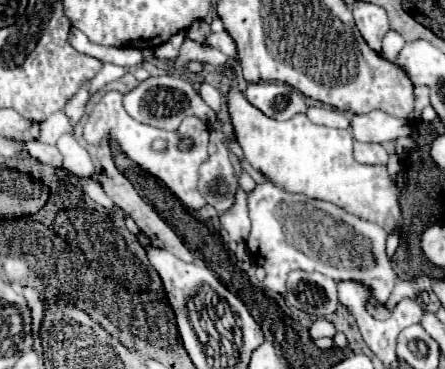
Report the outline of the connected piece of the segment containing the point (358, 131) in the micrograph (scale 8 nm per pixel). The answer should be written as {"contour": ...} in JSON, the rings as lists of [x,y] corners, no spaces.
{"contour":[[[383,111],[353,115],[351,129],[353,137],[365,143],[385,143],[385,141],[395,141],[403,135],[411,135],[411,125],[407,119],[397,119]]]}

